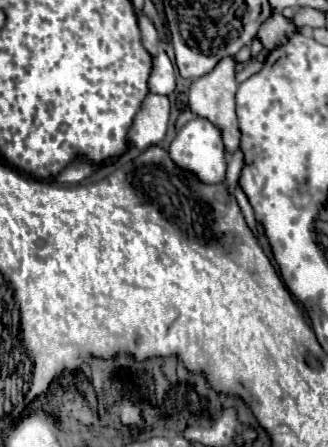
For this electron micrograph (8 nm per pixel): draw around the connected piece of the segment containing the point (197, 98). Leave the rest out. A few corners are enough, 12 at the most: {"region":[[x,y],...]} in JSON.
{"region":[[234,59],[190,85],[188,107],[220,127],[224,147],[240,145]]}

